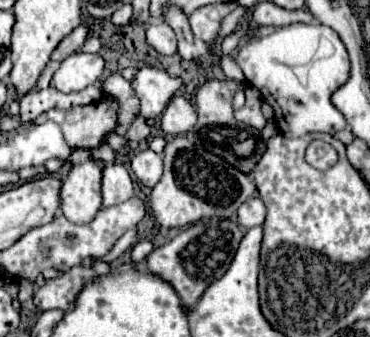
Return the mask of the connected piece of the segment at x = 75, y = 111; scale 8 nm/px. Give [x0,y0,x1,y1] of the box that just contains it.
[34,96,118,150]

